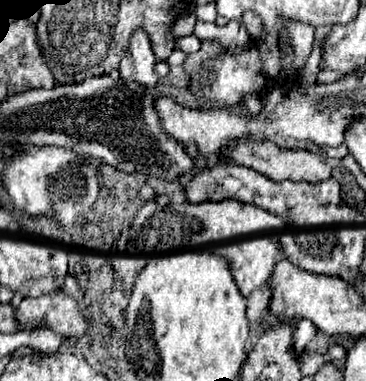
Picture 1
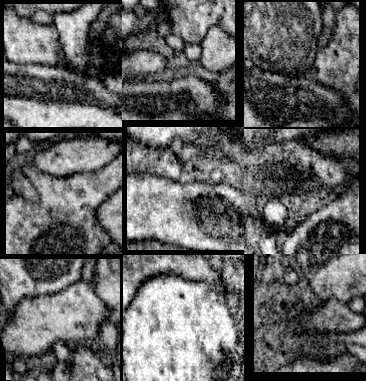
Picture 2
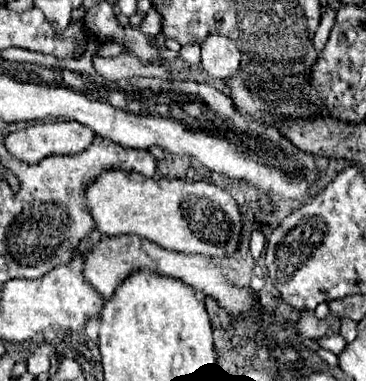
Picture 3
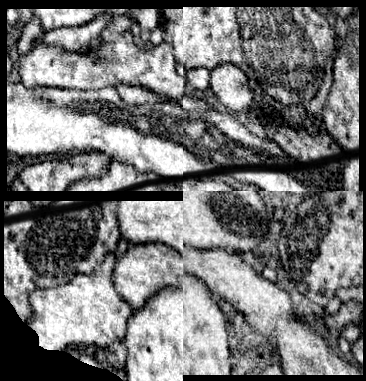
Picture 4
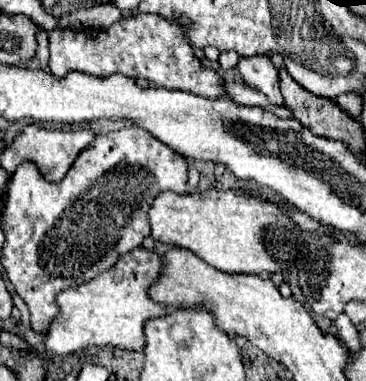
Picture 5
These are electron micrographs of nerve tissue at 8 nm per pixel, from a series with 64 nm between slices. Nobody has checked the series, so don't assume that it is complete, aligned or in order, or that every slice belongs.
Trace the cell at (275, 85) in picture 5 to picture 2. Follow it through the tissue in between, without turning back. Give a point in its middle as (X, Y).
(220, 53)

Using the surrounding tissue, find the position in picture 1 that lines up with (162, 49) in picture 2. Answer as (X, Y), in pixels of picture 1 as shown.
(193, 67)

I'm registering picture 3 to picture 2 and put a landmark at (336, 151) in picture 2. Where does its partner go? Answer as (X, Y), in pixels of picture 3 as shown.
(327, 147)

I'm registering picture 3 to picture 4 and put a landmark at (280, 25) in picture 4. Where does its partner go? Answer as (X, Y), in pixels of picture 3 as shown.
(276, 6)

